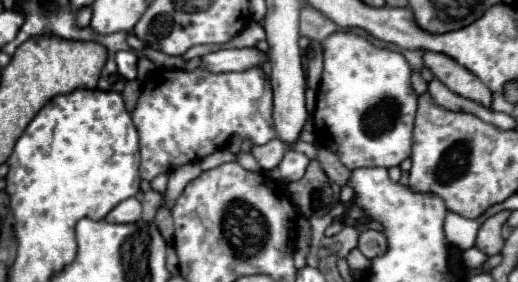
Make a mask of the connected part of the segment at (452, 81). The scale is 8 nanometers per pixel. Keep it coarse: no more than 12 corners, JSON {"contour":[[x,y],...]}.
{"contour":[[425,52],[425,66],[451,92],[485,108],[491,90],[453,58]]}

